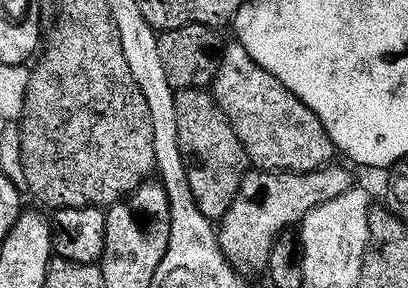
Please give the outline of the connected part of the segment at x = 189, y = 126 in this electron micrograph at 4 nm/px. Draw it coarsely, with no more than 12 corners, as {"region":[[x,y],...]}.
{"region":[[206,88],[175,90],[177,147],[201,215],[223,216],[249,162]]}

